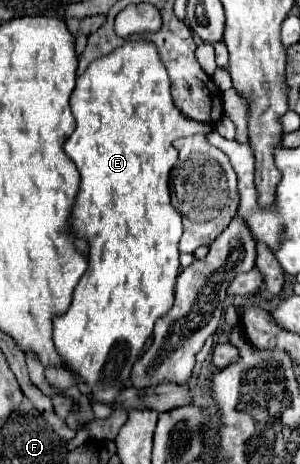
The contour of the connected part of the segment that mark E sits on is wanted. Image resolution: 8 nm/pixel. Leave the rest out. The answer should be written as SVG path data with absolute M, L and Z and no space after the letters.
M127 41L125 45L117 47L109 55L103 55L101 59L95 59L93 63L89 63L85 73L81 77L77 77L77 87L71 95L71 111L75 115L77 127L65 143L65 153L73 159L73 163L77 165L77 169L81 173L81 189L79 189L79 195L77 195L77 203L75 203L75 209L73 209L71 223L73 223L75 235L89 241L91 251L89 251L89 267L87 267L85 275L81 277L81 283L77 285L77 289L73 293L71 307L67 309L67 313L53 319L53 341L55 341L57 353L67 361L71 371L77 373L79 379L93 389L93 401L97 401L97 403L113 403L113 399L121 393L123 383L131 375L133 363L139 359L147 339L153 333L155 321L165 311L169 311L169 307L173 305L173 289L175 289L177 269L179 269L177 245L179 245L179 239L181 239L181 215L173 209L171 197L169 197L169 171L177 163L177 149L173 147L173 141L177 137L187 137L187 135L193 135L193 133L207 135L213 127L209 127L209 123L197 123L193 119L189 121L185 115L181 115L181 111L177 111L177 107L171 101L169 87L171 87L171 81L169 81L165 65L159 59L157 47L151 41Z

